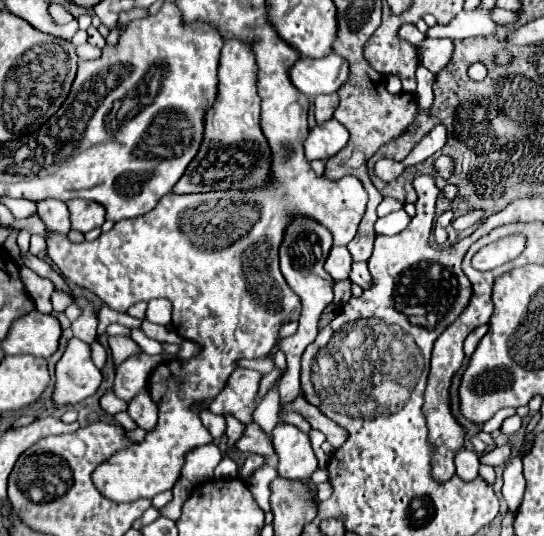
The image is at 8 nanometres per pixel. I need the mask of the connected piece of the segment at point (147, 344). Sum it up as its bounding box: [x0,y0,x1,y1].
[130,329,163,355]

